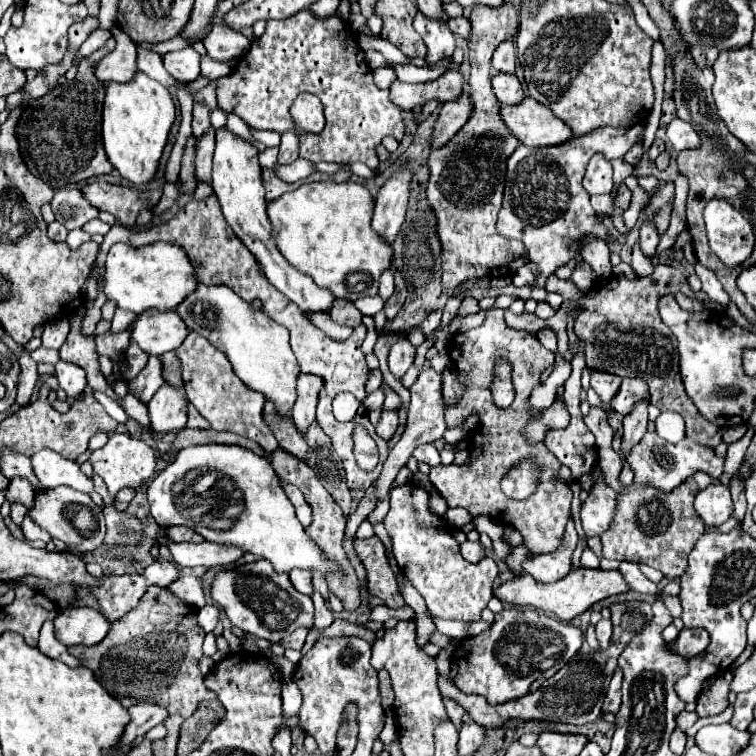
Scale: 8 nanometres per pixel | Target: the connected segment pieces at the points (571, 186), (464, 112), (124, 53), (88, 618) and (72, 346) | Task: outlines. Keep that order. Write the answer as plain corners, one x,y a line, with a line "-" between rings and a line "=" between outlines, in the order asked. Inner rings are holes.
638,123
626,129
602,127
582,137
556,147
526,147
520,145
508,159
504,203
498,213
496,229
504,237
520,239
526,245
528,257
540,269
536,283
544,287
546,279
562,265
572,261
580,253
580,241
584,237
596,237
608,241
608,229
598,221
598,213
590,205
590,195
582,187
586,163
594,153
602,153
608,161
624,157
626,151
642,143
644,125
=
462,93
458,99
444,103
440,117
436,121
432,149
446,145
466,125
466,121
470,119
470,113
472,113
472,101
468,93
=
114,26
111,34
116,39
116,49
96,65
96,77
104,83
132,81
134,73
138,73
136,45
119,26
=
66,607
58,611
54,619
54,631
58,641
70,645
96,645
110,629
110,623
102,619
102,613
90,607
=
74,315
70,319
70,333
66,343
60,347
60,359
70,361
86,371
86,381
92,389
108,393
112,399
116,399
114,389
106,383
100,365
98,365
98,353
94,345
94,337
86,337
80,333
80,317

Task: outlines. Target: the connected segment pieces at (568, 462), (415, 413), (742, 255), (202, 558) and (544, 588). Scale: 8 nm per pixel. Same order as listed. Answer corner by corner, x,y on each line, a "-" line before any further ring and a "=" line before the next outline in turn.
580,343
580,351
572,361
572,375
564,385
564,389
566,389
564,391
564,405
566,405
566,409
570,413
570,423
564,429
550,429
546,433
546,439
544,439
544,445
560,461
560,465
570,467
574,481
578,481
584,473
592,473
598,467
598,451
596,451
594,435
584,425
584,419
582,419
582,413
580,413
580,373
582,373
584,367
586,367
586,363
584,363
584,347
=
424,369
418,377
418,381
410,387
412,393
412,401
410,401
410,409
408,409
408,421
406,421
406,429
402,431
398,443
394,445
394,449
390,451
382,475
376,481
376,493
378,497
384,497
390,491
390,483
394,481
396,473
406,465
408,457
412,455
412,451
422,445
422,443
434,443
438,439
442,439
444,431
446,431
446,421
444,421
444,399
442,399
442,375
434,369
=
710,199
704,209
710,249
726,267
742,265
754,249
752,225
726,199
=
168,543
174,561
182,567
228,567
238,563
246,553
234,545
222,543
=
572,569
566,577
554,581
554,583
542,583
536,581
530,575
522,575
522,577
514,577
506,583
502,583
496,589
496,597
506,601
508,605
516,605
516,607
532,607
532,609
540,609
540,611
548,611
554,613
558,619
562,621
570,621
576,615
584,613
586,609
590,609
594,603
610,597
610,595
620,595
630,591
628,583
624,581
620,571
604,571
604,569

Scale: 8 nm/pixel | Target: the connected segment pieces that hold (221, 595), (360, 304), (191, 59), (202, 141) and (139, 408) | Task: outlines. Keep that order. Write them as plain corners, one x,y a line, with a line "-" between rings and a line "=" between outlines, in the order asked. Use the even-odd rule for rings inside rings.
264,559
240,565
234,571
220,571
212,583
212,597
226,611
234,627
254,637
262,637
270,643
282,641
298,627
312,629
312,617
314,617
312,599
298,593
292,587
288,575
276,573
272,565
=
364,297
364,299
358,299
354,301
354,307
358,307
358,311
362,311
362,315
374,315
378,313
382,307
384,307
384,299
382,297
=
188,45
182,51
166,53
164,67
174,79
190,83
200,75
200,55
194,51
192,45
=
210,127
204,137
196,139
196,179
210,181
210,165
214,155
214,129
=
128,393
128,395
124,397
124,401
122,401
122,409
128,413
128,417
136,419
140,427
150,429
150,417
148,417
146,405
144,405
144,403
138,403
130,393

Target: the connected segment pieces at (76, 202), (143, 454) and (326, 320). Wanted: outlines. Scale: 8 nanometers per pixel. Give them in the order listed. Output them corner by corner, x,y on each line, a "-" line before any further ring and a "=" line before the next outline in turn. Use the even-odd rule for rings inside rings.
64,187
54,193
52,199
52,211
56,215
56,221
60,221
66,229
76,229
88,223
90,219
98,217
98,209
90,205
84,197
82,191
74,187
=
112,433
108,443
92,453
92,467
94,473
98,473
104,479
110,497
116,497
116,493
122,487
142,485
156,475
156,453
152,447
148,447
146,443
138,443
138,439
134,439
128,433
=
306,313
306,315
308,315
308,319
310,319
316,327
320,327
324,333
330,333
330,337
342,339
342,337
338,337
338,333
336,333
336,323
334,323
328,315
324,315
324,313

